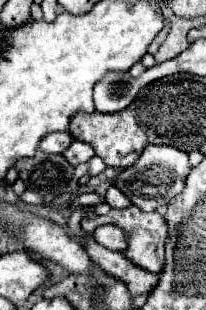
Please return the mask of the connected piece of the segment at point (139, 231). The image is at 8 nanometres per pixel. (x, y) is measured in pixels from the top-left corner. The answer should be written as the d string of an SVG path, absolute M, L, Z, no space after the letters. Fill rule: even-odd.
M125 208L125 210L111 210L107 216L97 216L93 220L83 220L81 226L87 234L93 234L99 226L105 226L105 224L113 224L117 228L123 230L125 238L127 238L127 248L123 250L123 254L127 256L127 260L135 262L135 266L147 270L147 272L153 272L153 274L159 274L163 270L163 264L165 264L165 240L167 240L167 220L165 216L161 216L159 212L143 212L141 208Z

